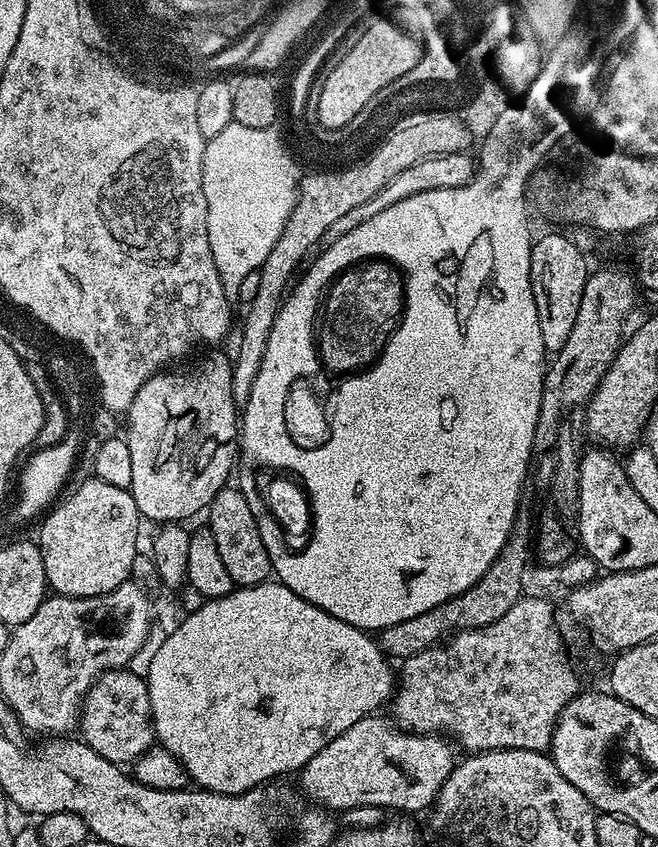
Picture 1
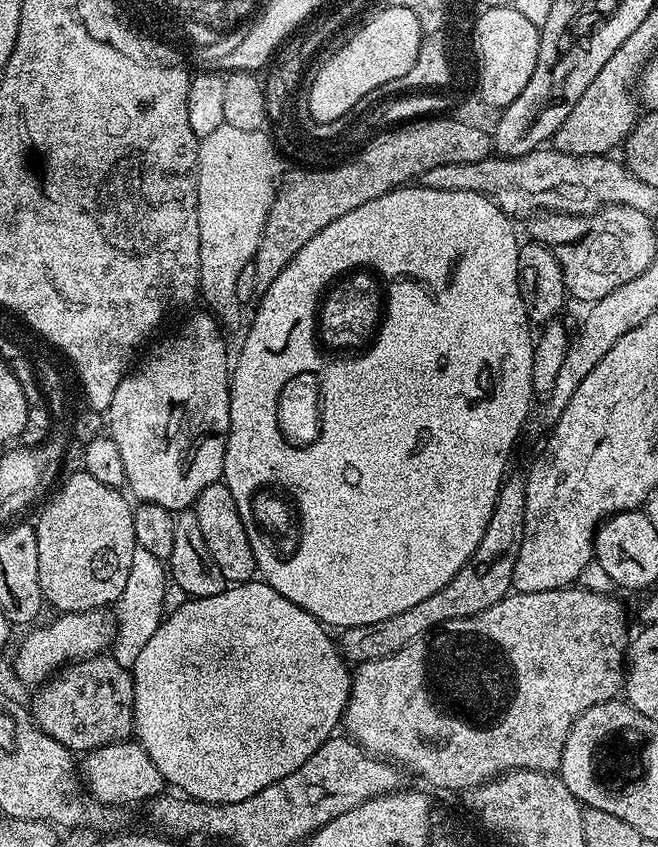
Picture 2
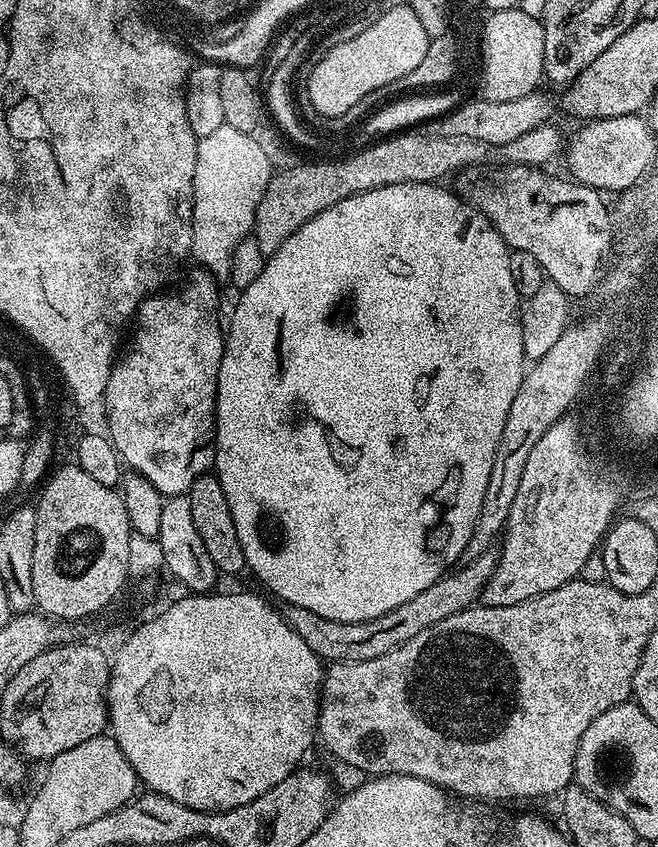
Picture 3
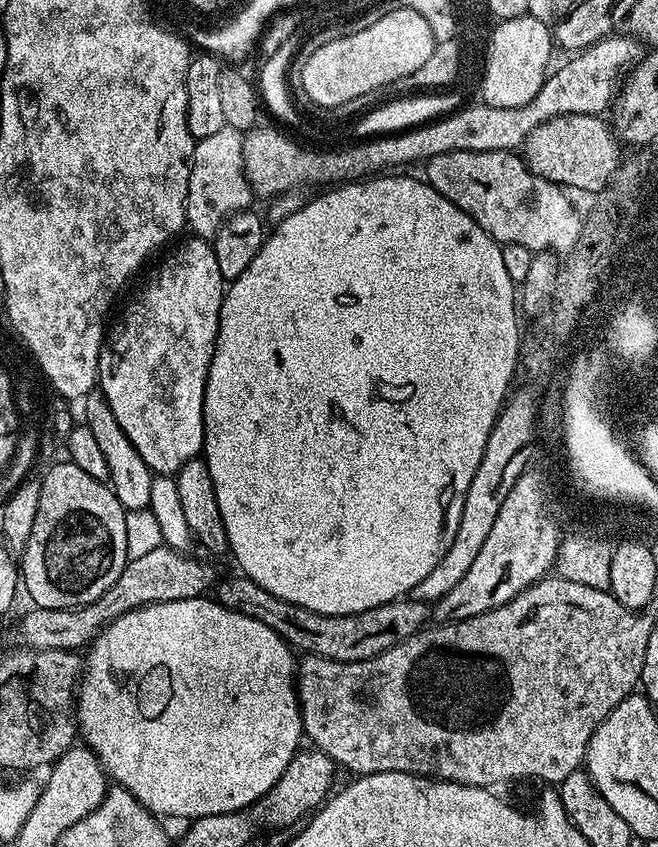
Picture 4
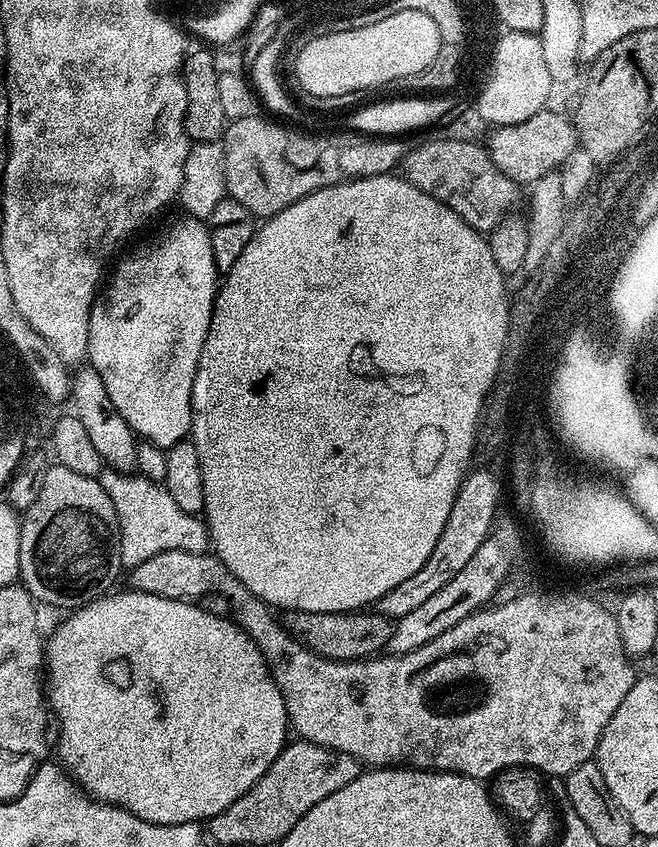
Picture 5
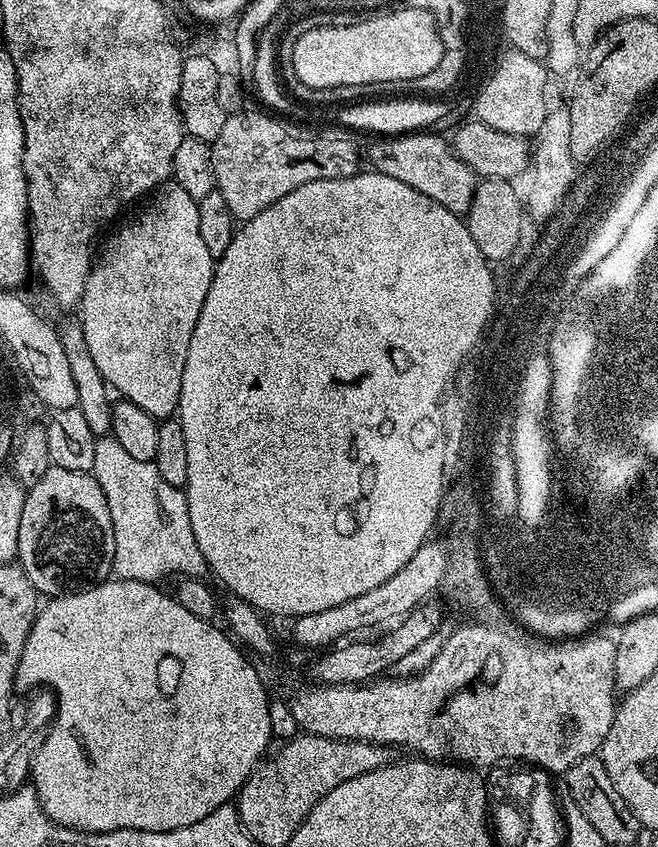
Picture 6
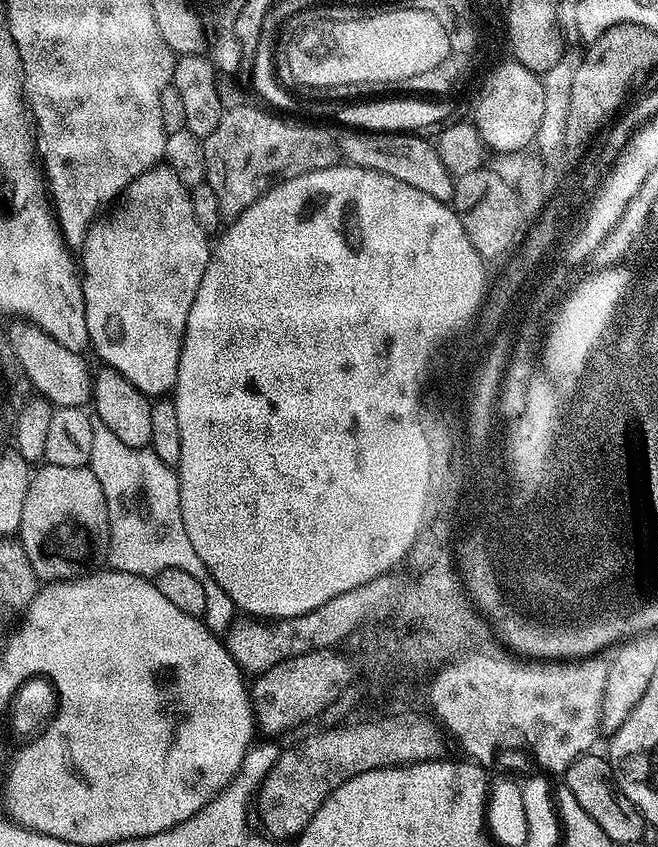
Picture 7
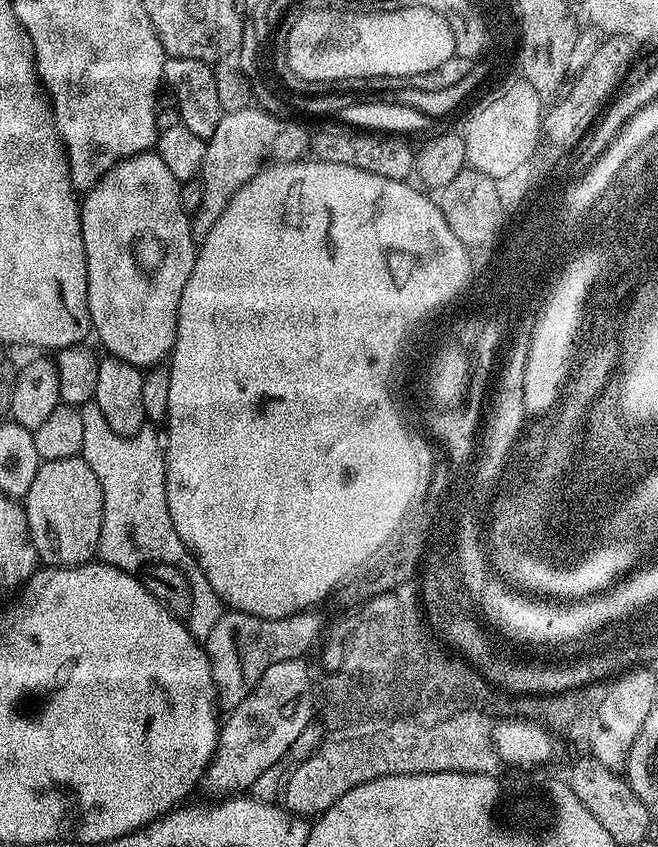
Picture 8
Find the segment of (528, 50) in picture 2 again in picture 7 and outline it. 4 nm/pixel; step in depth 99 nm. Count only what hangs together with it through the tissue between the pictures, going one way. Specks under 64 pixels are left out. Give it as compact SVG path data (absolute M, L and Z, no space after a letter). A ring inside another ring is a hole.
M511 66L496 69L489 76L491 91L487 100L483 104L474 104L474 123L478 134L484 140L485 149L523 153L533 143L542 122L544 81L535 72Z

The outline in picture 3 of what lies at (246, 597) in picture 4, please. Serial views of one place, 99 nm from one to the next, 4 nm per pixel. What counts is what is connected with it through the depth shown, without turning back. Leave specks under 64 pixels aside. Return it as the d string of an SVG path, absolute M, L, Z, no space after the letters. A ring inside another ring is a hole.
M495 551L483 552L478 558L463 563L462 568L457 567L441 576L438 582L434 582L434 586L426 586L422 594L414 594L410 602L402 602L402 606L390 610L390 614L382 614L366 622L334 622L330 618L322 618L322 614L314 614L314 610L293 604L284 604L282 615L290 630L294 630L294 634L298 634L298 638L302 638L302 642L306 642L306 646L310 646L310 650L314 650L321 661L353 664L366 662L370 658L382 658L382 654L390 654L390 650L410 642L414 634L422 634L422 630L475 605L496 569L496 557Z

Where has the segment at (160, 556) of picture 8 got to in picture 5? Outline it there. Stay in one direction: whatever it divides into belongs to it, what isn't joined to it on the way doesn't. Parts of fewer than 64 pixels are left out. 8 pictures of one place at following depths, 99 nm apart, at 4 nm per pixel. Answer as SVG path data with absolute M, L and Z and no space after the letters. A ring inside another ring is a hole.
M111 470L101 471L98 479L106 494L110 494L110 502L114 502L114 514L118 514L121 565L131 569L166 550L209 551L208 529L203 519L177 506L163 483L132 472Z

